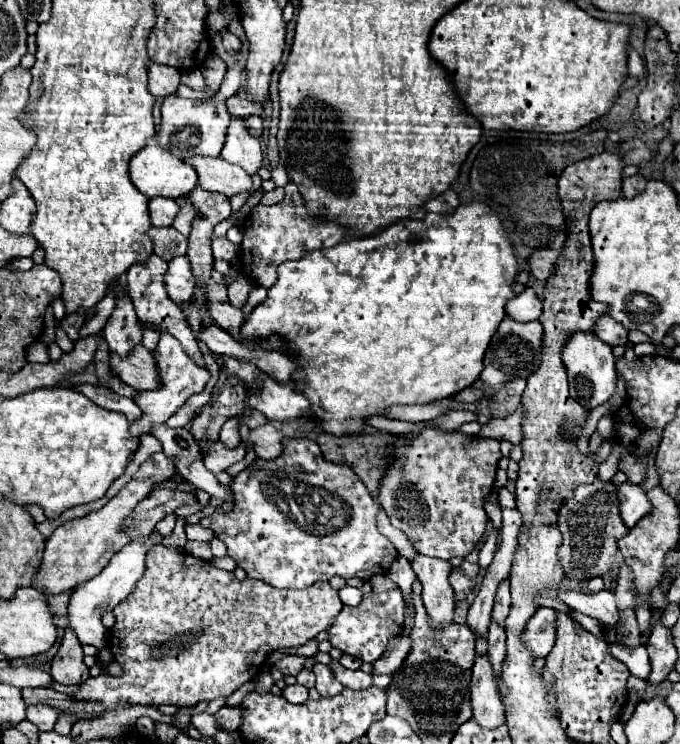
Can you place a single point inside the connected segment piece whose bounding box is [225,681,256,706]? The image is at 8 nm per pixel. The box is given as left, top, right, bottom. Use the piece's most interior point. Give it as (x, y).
(235, 699)

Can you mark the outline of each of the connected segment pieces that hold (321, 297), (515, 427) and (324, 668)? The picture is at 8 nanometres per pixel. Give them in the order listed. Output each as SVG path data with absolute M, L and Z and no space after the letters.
M472 200L468 204L460 204L452 214L426 214L420 220L404 218L394 222L390 228L384 228L378 234L372 236L362 236L362 238L350 238L344 240L332 248L324 248L324 252L308 252L308 256L302 256L300 260L286 260L278 268L278 280L276 284L268 290L268 298L258 304L248 320L242 326L242 336L244 338L266 338L272 334L282 336L288 340L290 354L294 360L300 364L300 372L296 372L294 388L302 392L310 404L312 404L312 414L314 418L320 418L324 422L324 430L336 436L342 434L354 434L362 432L364 428L364 418L374 416L374 414L384 414L384 410L390 404L428 404L432 400L448 398L470 386L482 372L482 358L484 352L496 334L496 328L500 326L500 320L504 320L504 304L516 296L512 290L512 284L516 282L516 274L520 272L518 260L514 256L514 244L508 238L508 232L498 218L498 214L488 208L486 204Z
M522 404L506 418L492 418L488 424L482 426L478 436L498 438L498 440L510 440L512 444L522 442L522 420L524 420L524 408Z
M316 662L314 664L314 674L316 674L316 690L320 692L320 696L334 696L334 694L338 694L338 692L342 692L342 684L340 682L336 682L336 678L334 678L334 672L330 670L330 666L328 664L320 664L320 662Z

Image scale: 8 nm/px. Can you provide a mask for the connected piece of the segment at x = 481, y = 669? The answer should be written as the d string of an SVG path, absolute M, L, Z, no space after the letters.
M486 654L476 656L474 660L470 692L476 722L484 728L500 726L504 722L504 704L498 692L498 680Z

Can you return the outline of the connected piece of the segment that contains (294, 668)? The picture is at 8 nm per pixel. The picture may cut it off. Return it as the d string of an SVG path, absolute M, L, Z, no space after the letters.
M284 654L278 662L276 662L276 668L282 672L282 674L292 674L296 676L300 672L300 668L304 666L306 658L304 656L296 656L296 654Z

